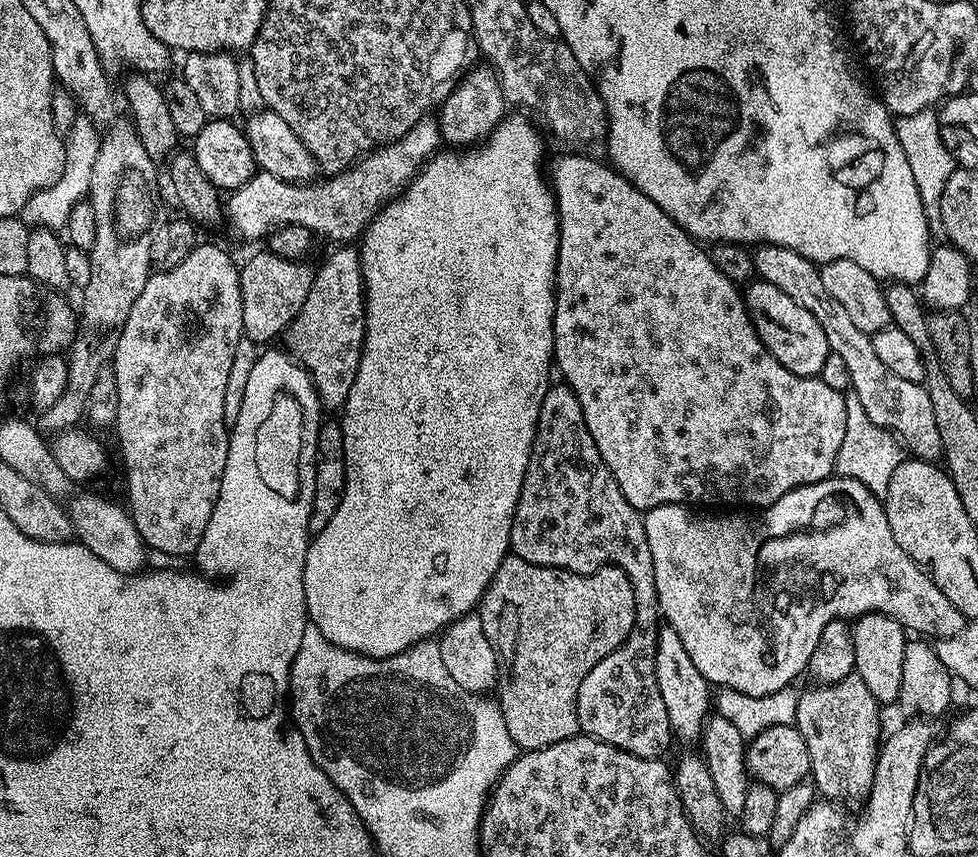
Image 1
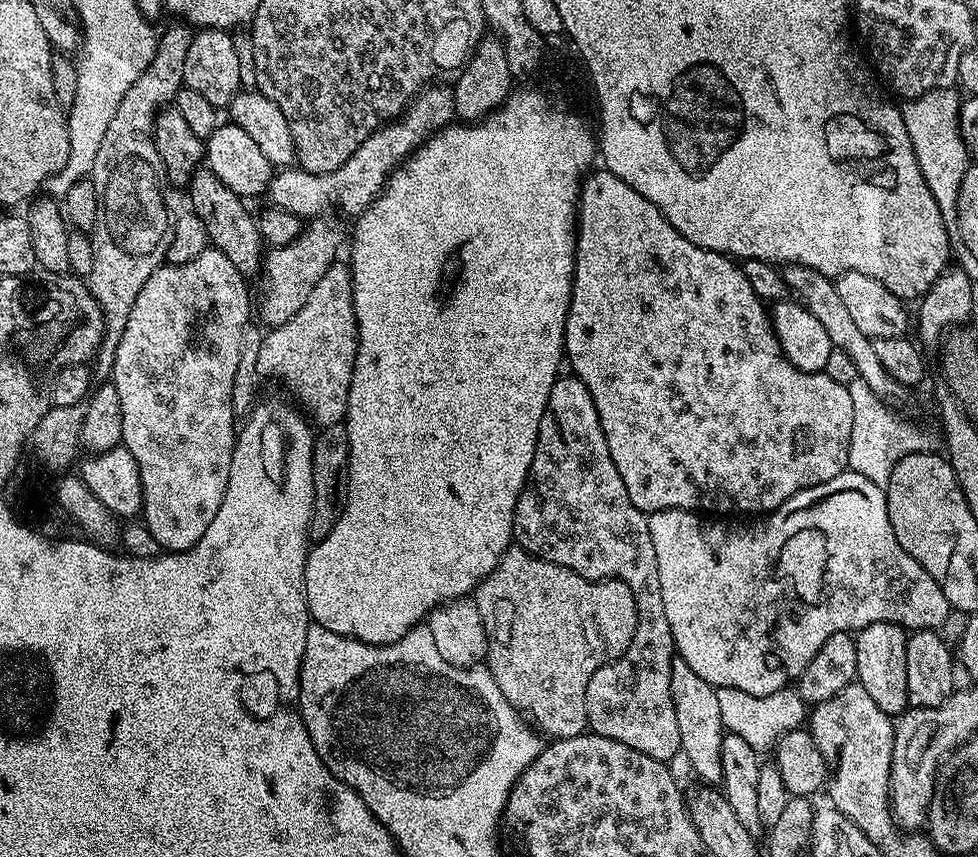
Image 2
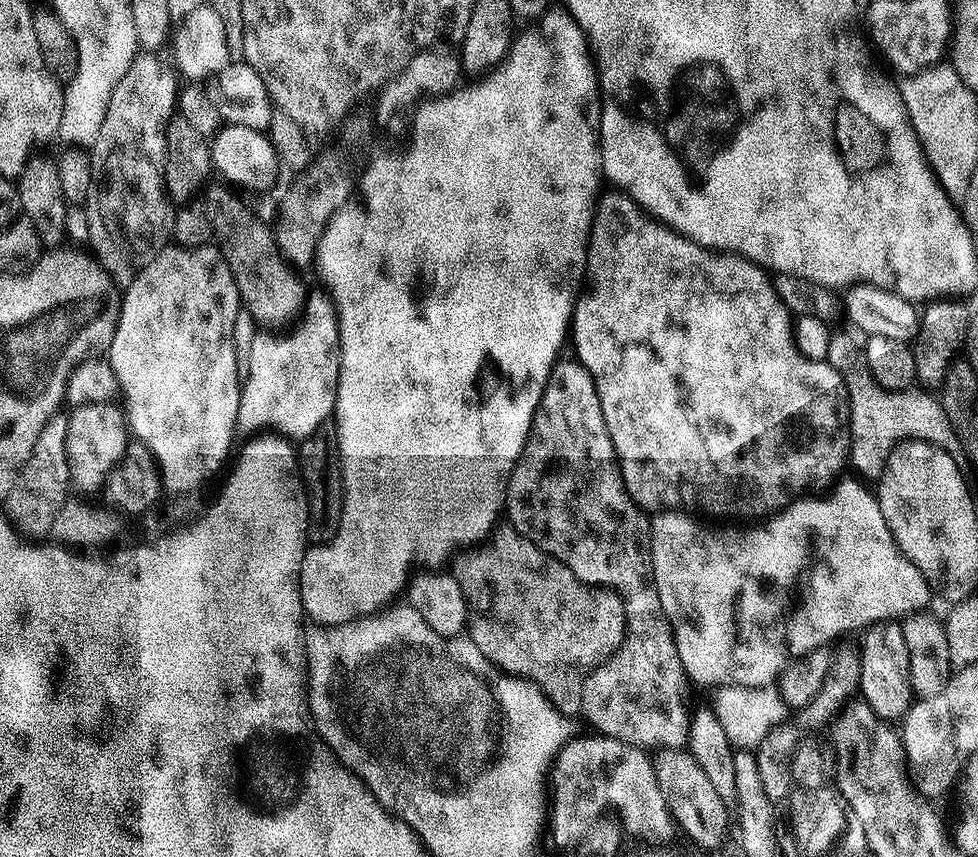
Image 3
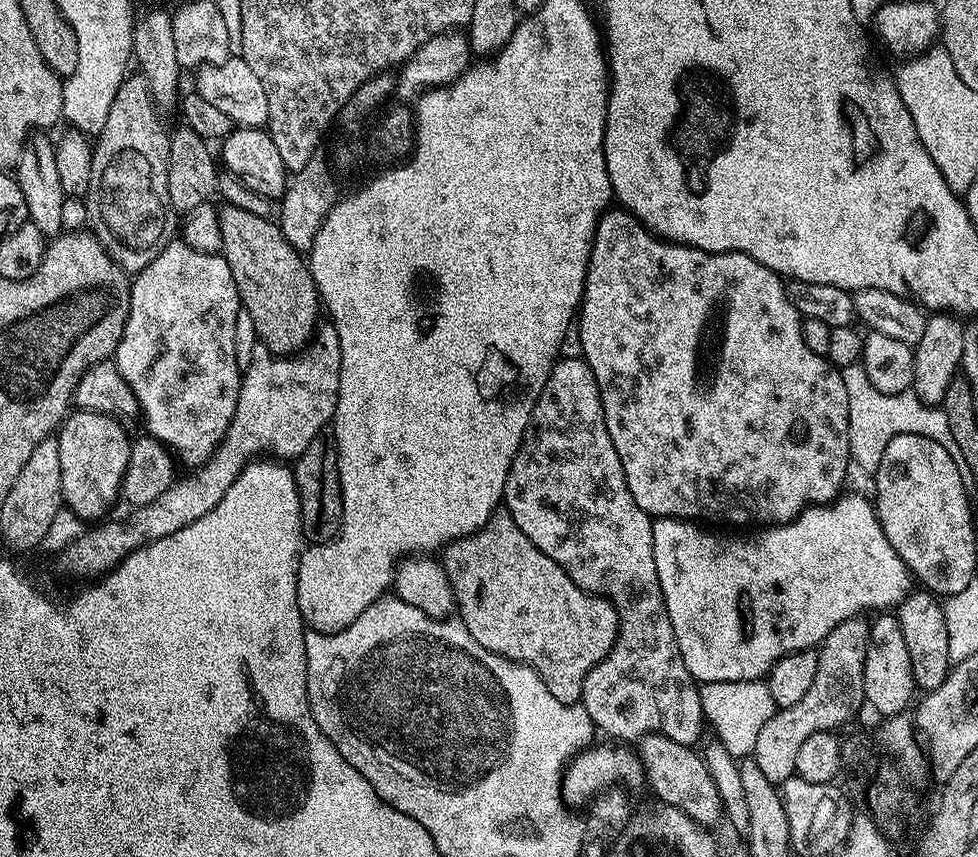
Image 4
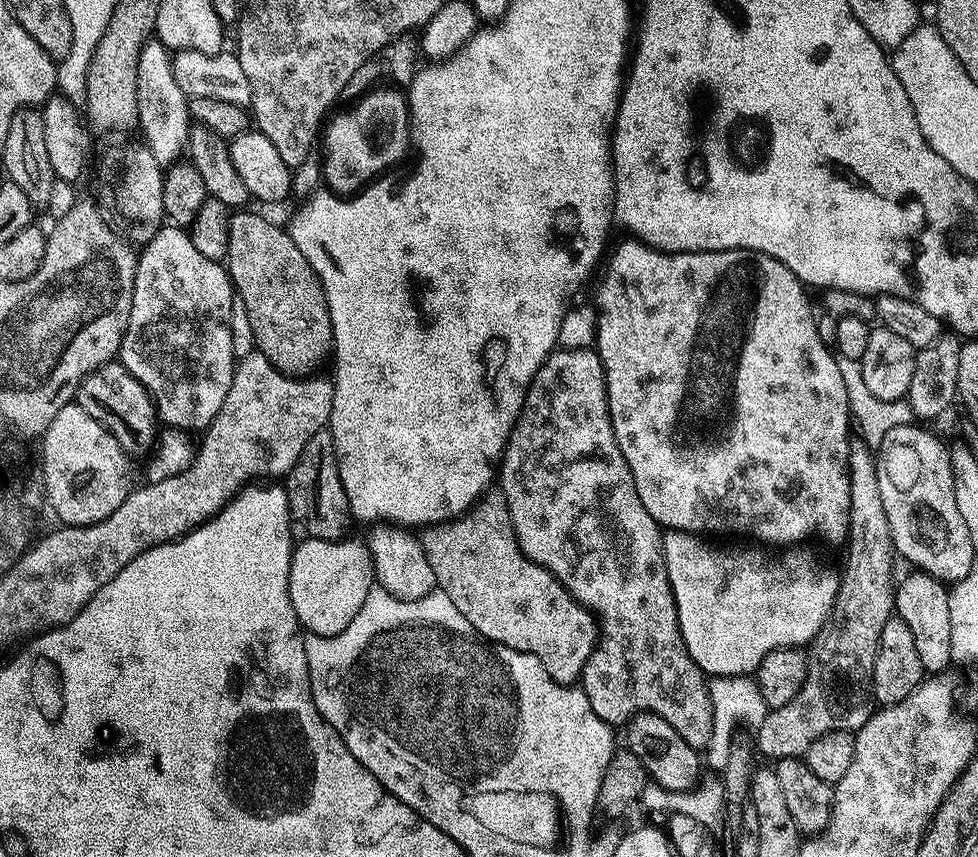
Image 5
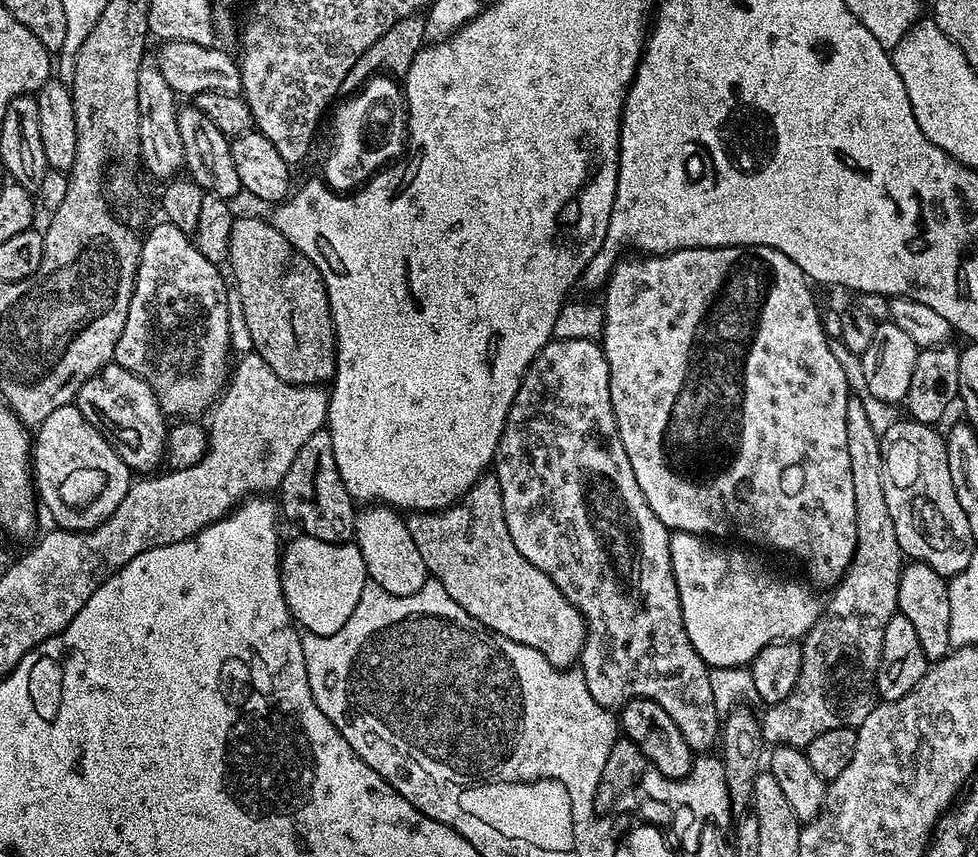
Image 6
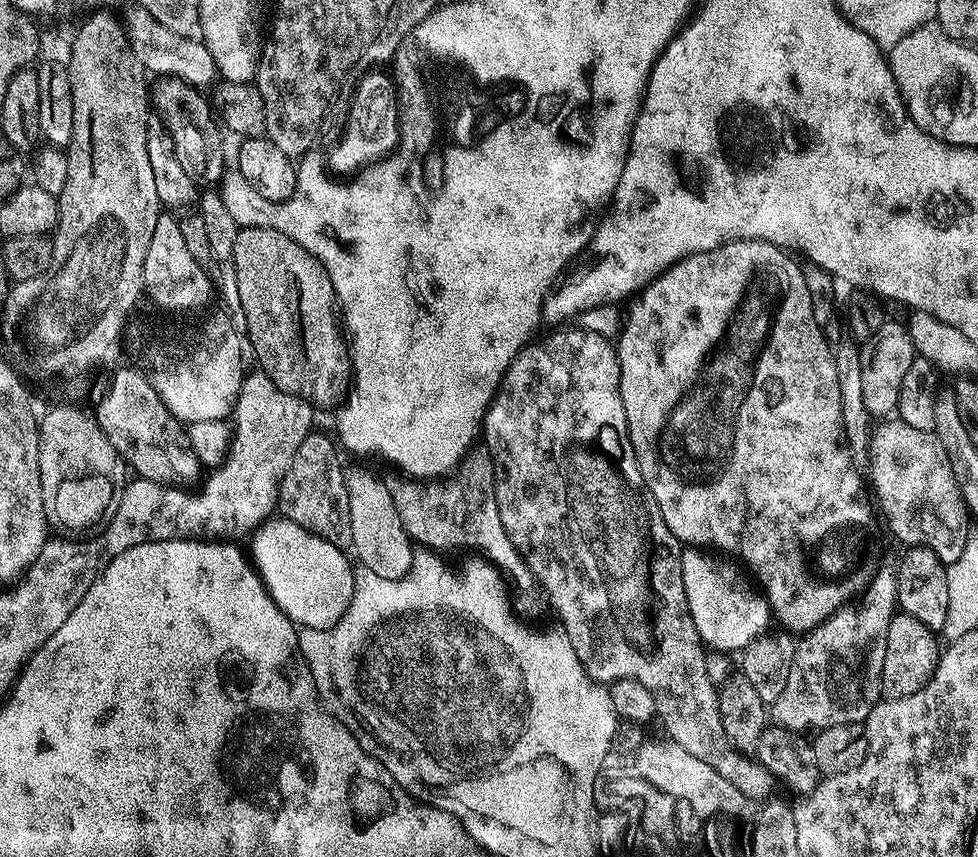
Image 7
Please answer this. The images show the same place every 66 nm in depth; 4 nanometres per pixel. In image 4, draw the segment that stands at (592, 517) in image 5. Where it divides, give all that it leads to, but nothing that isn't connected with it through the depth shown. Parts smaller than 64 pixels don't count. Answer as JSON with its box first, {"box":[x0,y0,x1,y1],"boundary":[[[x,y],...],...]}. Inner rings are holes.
{"box":[503,358,706,746],"boundary":[[[560,358],[552,367],[552,373],[546,378],[546,386],[542,394],[536,399],[536,405],[532,411],[532,417],[528,423],[528,429],[524,431],[524,437],[520,448],[516,452],[514,462],[508,471],[506,486],[504,487],[503,507],[518,522],[518,530],[546,554],[546,558],[554,558],[562,570],[566,570],[568,577],[577,584],[583,592],[590,592],[593,596],[603,596],[616,607],[616,613],[620,619],[620,629],[616,635],[614,646],[590,674],[586,674],[582,703],[586,714],[590,714],[593,725],[600,728],[608,736],[621,736],[624,740],[639,741],[640,737],[648,732],[661,732],[668,738],[674,738],[674,742],[682,742],[689,746],[699,745],[700,735],[706,732],[706,721],[702,702],[700,701],[700,689],[697,680],[686,670],[686,662],[682,662],[682,654],[678,650],[678,642],[674,638],[674,626],[670,626],[670,614],[666,610],[666,602],[662,594],[662,586],[658,582],[658,570],[654,566],[654,534],[652,533],[653,517],[634,502],[634,494],[630,494],[630,486],[626,486],[626,474],[622,470],[622,462],[618,458],[618,450],[614,450],[614,442],[610,442],[608,427],[604,421],[604,411],[600,401],[600,387],[590,370],[590,366],[582,358]]]}

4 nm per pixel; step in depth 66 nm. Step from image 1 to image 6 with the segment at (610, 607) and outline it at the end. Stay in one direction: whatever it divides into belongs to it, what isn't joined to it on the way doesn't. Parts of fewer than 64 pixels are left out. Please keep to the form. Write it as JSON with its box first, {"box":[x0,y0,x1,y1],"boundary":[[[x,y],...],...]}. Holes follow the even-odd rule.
{"box":[406,475,588,669],"boundary":[[[485,475],[478,486],[468,493],[466,502],[457,502],[438,512],[413,511],[406,523],[410,538],[414,538],[414,546],[418,546],[431,579],[437,580],[446,594],[450,594],[450,598],[454,598],[454,602],[458,602],[466,614],[480,621],[483,628],[538,650],[558,669],[571,669],[579,661],[584,641],[588,639],[588,625],[584,622],[584,615],[568,601],[562,590],[558,590],[556,583],[545,572],[538,570],[538,566],[531,564],[518,550],[518,546],[514,546],[506,526],[495,475]]]}

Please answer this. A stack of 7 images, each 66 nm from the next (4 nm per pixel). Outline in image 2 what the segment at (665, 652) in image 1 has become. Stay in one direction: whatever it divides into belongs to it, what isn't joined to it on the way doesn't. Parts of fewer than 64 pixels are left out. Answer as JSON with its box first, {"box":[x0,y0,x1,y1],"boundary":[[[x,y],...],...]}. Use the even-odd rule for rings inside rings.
{"box":[670,657,726,786],"boundary":[[[675,657],[671,664],[670,692],[678,723],[681,753],[686,756],[691,768],[703,779],[703,783],[710,786],[721,785],[721,744],[726,729],[721,722],[716,689],[704,678],[698,677],[683,659]]]}

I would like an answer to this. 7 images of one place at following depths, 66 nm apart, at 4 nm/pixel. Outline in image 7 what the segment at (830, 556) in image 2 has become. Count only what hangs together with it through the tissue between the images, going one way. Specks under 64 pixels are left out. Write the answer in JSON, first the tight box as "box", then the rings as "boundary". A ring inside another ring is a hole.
{"box":[680,546,769,654],"boundary":[[[688,546],[680,553],[682,586],[686,586],[690,618],[694,618],[700,639],[709,649],[725,654],[739,653],[754,638],[769,631],[769,601],[763,591],[752,589],[753,581],[743,571],[740,573],[734,565],[696,548],[699,547]]]}

